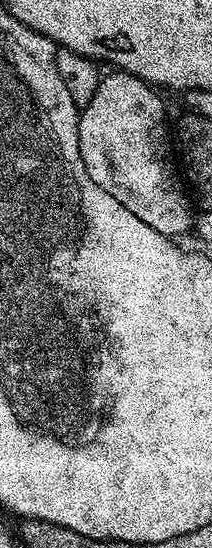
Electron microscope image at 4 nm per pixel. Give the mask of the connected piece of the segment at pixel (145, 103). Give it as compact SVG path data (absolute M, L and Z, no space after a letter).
M115 69L114 74L103 73L98 79L96 96L88 100L88 104L81 107L78 116L78 143L80 156L84 160L84 168L88 176L108 196L120 200L132 216L140 216L148 228L156 228L166 238L177 239L186 229L191 229L190 202L174 175L174 166L170 163L170 142L166 139L166 106L157 89L138 78L135 74L127 74L124 70Z

